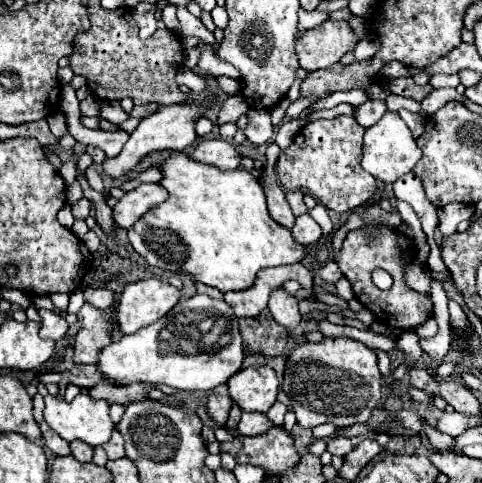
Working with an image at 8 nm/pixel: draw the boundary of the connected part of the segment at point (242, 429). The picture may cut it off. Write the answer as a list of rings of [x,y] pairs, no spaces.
[[[244,413],[236,433],[238,435],[262,435],[272,427],[272,421],[264,413]]]

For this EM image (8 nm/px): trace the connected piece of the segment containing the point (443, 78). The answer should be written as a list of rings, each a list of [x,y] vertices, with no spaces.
[[[436,73],[436,75],[430,77],[430,85],[432,85],[434,89],[438,89],[438,87],[456,88],[460,83],[458,74]]]

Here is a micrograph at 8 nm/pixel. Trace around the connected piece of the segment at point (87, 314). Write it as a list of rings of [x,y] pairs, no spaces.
[[[84,303],[80,313],[80,331],[74,343],[74,361],[76,363],[96,363],[96,355],[112,341],[112,323],[104,311],[96,311],[90,303]]]

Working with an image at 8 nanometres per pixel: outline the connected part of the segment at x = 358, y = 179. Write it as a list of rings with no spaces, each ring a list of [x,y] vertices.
[[[352,115],[308,123],[278,157],[276,173],[280,185],[288,191],[300,189],[310,193],[326,209],[336,213],[348,213],[354,207],[370,201],[376,193],[376,179],[372,179],[372,175],[366,173],[360,165],[364,131],[366,129]]]

